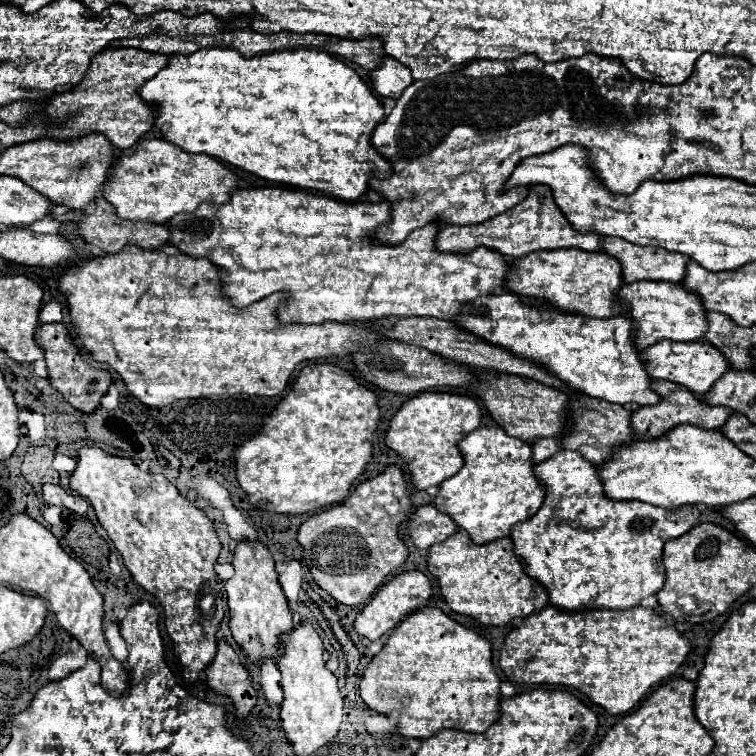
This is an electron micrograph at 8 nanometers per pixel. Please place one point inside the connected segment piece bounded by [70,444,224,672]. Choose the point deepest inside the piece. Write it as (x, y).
(170, 547)

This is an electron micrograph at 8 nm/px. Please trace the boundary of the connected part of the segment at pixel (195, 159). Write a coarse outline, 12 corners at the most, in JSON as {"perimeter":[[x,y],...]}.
{"perimeter":[[162,140],[118,156],[104,198],[122,220],[168,224],[222,206],[240,178]]}

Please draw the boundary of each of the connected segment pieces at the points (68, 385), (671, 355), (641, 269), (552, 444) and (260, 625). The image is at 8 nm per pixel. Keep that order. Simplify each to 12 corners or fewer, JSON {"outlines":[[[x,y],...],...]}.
{"outlines":[[[64,322],[40,324],[48,380],[94,412],[112,376],[90,366]],[[706,340],[642,352],[656,380],[704,396],[730,370]],[[608,236],[626,284],[682,282],[690,258]],[[558,438],[534,442],[534,460],[544,462],[562,448]],[[238,540],[230,630],[252,662],[278,656],[292,612],[260,540]]]}

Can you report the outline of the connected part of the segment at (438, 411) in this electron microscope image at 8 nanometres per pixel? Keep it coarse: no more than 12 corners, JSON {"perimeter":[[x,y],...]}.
{"perimeter":[[420,392],[392,418],[386,446],[414,486],[462,468],[458,442],[482,424],[474,396]]}

